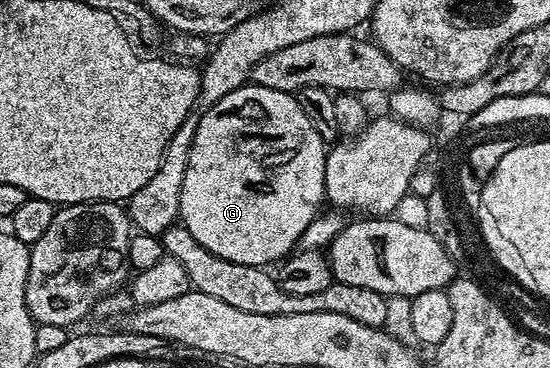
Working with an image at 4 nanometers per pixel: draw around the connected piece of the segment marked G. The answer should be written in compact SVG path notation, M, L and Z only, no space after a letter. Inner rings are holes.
M249 84L230 92L230 96L222 96L214 108L203 111L198 120L198 132L194 132L194 144L190 144L190 160L186 168L186 176L182 180L182 200L180 201L179 221L214 256L222 260L234 260L234 264L250 264L261 268L271 267L288 257L296 249L296 242L306 231L307 225L315 220L321 213L320 202L325 201L324 197L324 156L326 143L315 131L314 124L310 117L300 106L296 96L286 92L278 92L274 88L262 88L255 84Z

